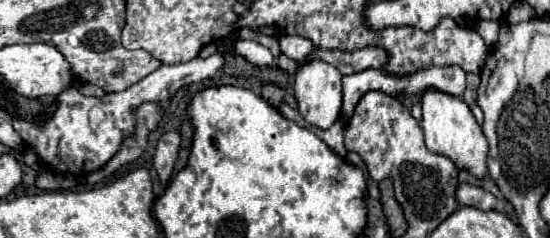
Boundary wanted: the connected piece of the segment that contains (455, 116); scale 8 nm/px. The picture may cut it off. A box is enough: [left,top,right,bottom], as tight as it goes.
[422,90,488,180]

